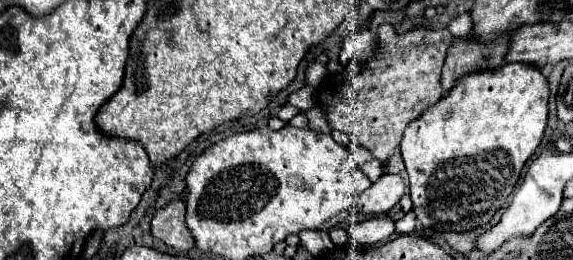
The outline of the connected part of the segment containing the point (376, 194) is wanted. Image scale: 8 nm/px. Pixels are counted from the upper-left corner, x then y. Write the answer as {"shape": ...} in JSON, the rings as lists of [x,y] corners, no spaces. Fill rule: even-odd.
{"shape":[[[383,173],[369,189],[365,189],[359,197],[359,211],[369,215],[381,215],[387,213],[391,207],[395,207],[405,193],[405,181],[401,175]]]}

